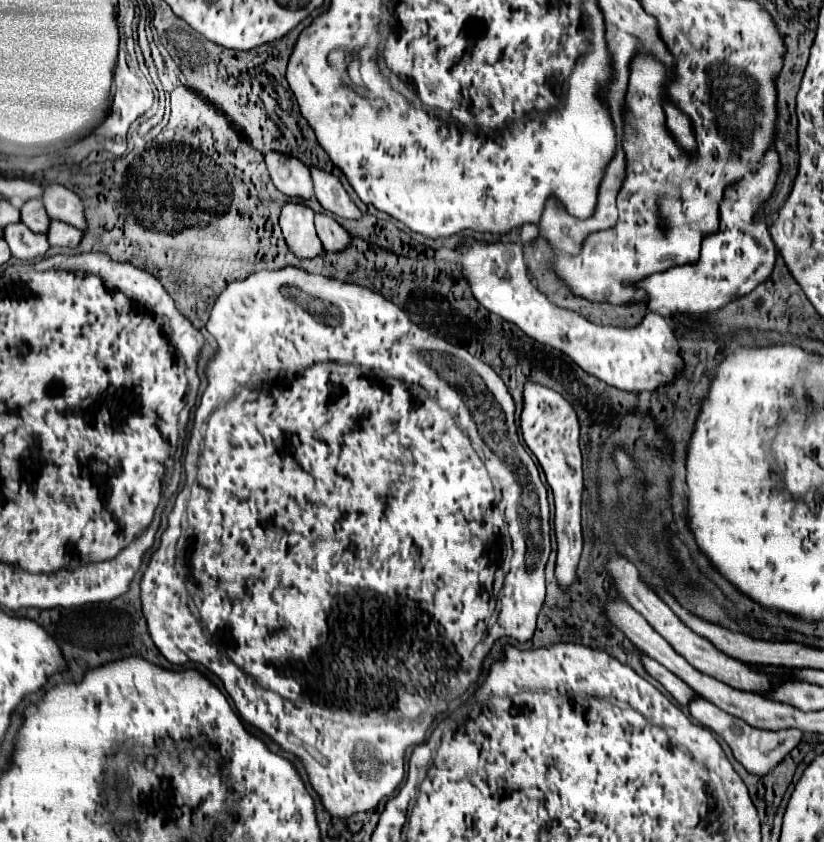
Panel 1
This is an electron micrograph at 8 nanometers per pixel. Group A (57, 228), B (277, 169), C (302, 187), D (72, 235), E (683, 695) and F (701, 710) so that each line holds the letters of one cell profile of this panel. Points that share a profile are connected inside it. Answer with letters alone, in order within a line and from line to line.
A D
B C
E
F

